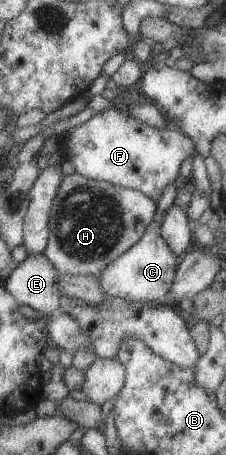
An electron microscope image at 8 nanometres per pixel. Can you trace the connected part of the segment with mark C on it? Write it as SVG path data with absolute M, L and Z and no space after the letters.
M153 219L143 237L129 251L125 251L113 263L109 263L97 279L101 283L101 289L105 291L106 299L151 302L167 295L174 283L178 265L177 255L171 253L169 245L161 235L161 223L155 223Z

